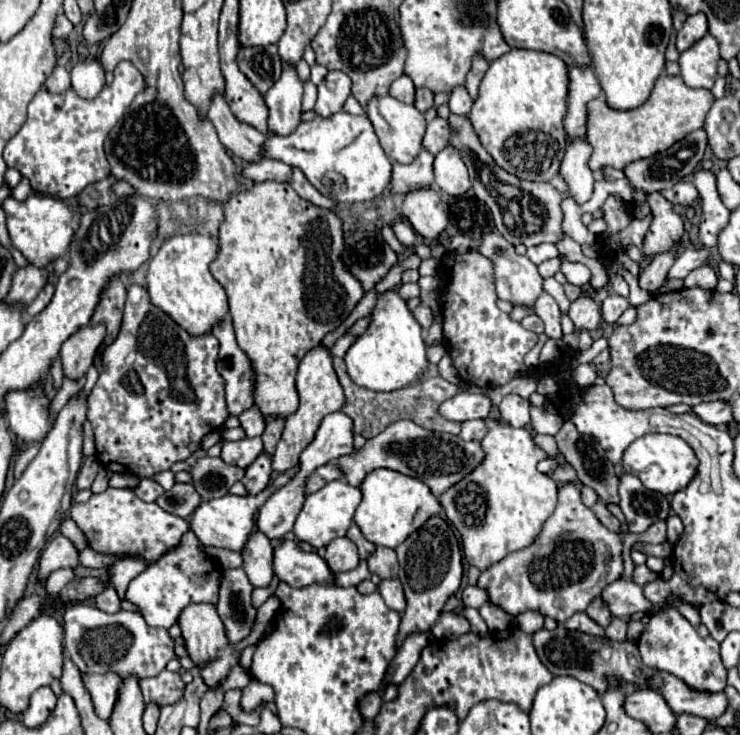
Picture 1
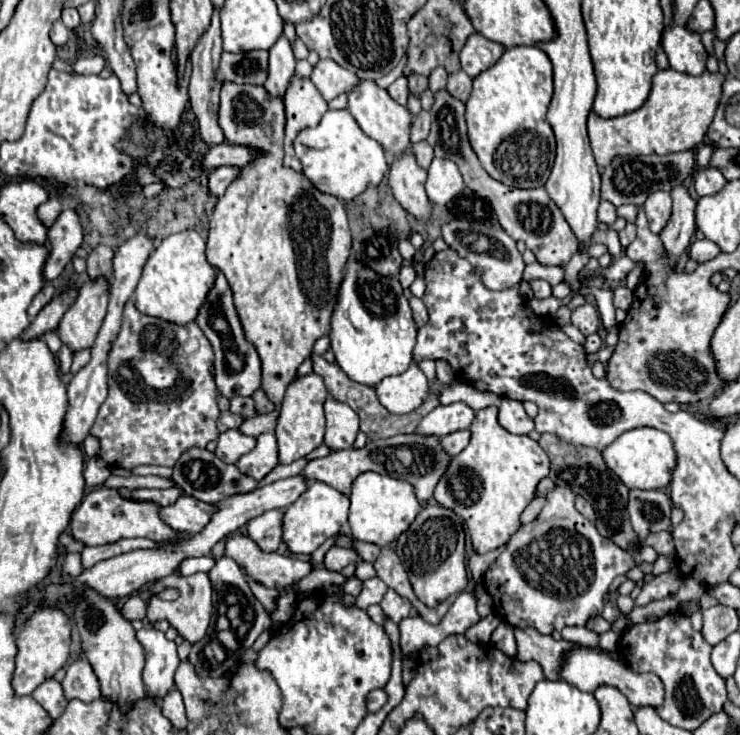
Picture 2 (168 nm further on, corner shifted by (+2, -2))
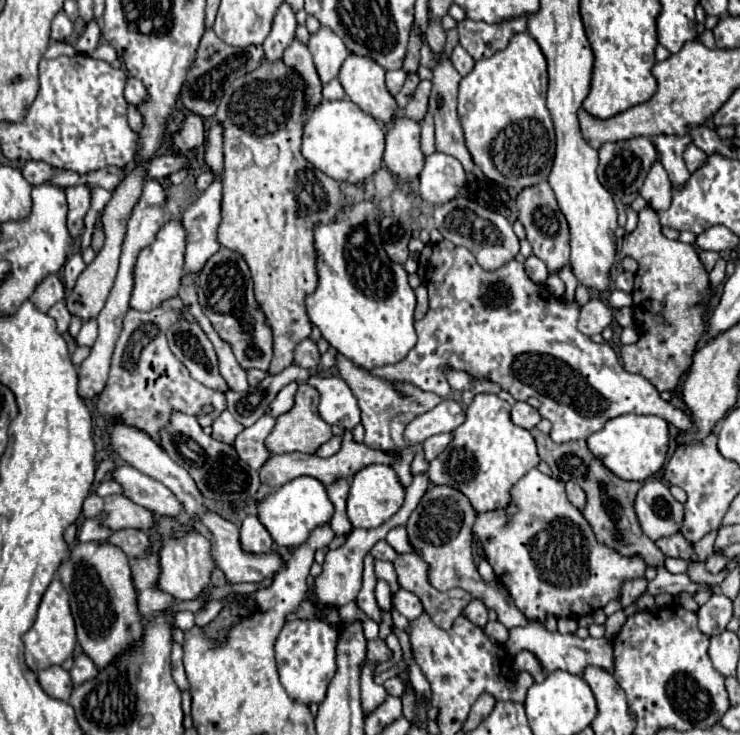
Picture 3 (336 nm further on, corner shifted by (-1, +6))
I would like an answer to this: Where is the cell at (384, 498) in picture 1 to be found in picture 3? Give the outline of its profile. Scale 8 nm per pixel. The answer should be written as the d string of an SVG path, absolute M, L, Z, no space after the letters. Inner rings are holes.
M370 464L354 474L348 494L348 520L354 528L378 528L388 522L404 504L404 486L400 486L400 478L390 466Z

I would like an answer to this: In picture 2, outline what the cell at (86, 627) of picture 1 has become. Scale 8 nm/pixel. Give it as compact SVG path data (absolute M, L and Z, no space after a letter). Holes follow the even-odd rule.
M143 628L137 632L137 640L145 648L145 670L143 670L143 682L149 694L157 698L165 698L173 688L173 674L179 666L177 646L175 642L167 640L163 632Z

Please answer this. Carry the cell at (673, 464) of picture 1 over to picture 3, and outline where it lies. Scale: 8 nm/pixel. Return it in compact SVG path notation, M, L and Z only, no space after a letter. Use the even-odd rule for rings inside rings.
M624 414L614 420L608 420L606 426L592 434L588 440L588 448L596 458L604 462L616 476L622 480L644 482L646 478L654 476L662 470L670 446L670 430L668 422L658 416L638 416L638 414Z

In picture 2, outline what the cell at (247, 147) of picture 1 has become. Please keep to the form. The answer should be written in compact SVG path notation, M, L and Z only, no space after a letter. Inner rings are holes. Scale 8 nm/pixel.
M213 8L213 16L211 16L211 24L209 28L199 36L193 52L191 52L191 64L193 64L193 74L191 74L191 82L189 82L189 102L191 108L197 116L197 124L199 124L199 136L205 144L223 144L225 136L221 134L221 128L217 124L217 110L219 110L219 86L217 80L213 78L213 74L217 72L217 62L221 56L221 28L219 28L219 8Z

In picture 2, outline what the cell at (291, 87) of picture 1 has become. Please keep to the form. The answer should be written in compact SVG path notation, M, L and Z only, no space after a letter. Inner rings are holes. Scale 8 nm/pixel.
M285 34L269 48L269 70L265 88L273 96L283 96L289 78L295 74L295 56Z

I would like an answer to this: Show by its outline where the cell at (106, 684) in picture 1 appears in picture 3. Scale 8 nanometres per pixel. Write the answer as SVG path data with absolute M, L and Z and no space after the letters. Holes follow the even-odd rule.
M86 654L76 656L74 666L72 666L72 670L70 670L70 676L72 676L74 686L80 686L80 684L84 684L84 682L96 678L96 674L98 674L98 670L96 670L94 662L92 662Z

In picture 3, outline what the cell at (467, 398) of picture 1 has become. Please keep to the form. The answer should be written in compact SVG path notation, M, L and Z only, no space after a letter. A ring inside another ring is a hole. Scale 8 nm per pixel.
M448 398L442 400L438 406L428 410L428 414L420 414L420 418L414 418L406 430L404 438L410 444L422 444L426 438L442 432L452 432L464 422L464 408L460 402Z

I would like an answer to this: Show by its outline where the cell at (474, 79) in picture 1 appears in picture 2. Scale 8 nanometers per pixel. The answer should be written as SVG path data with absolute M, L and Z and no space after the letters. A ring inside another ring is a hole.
M471 34L463 46L463 50L459 52L459 60L461 60L461 68L475 78L477 74L481 74L483 70L487 70L489 66L493 66L501 54L505 52L505 46L499 42L493 42L481 34Z

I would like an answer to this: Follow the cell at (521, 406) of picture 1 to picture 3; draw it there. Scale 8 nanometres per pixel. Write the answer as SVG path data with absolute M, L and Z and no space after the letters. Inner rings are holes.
M516 402L516 404L512 406L510 416L512 416L512 422L514 422L516 426L526 428L526 430L534 428L534 426L542 420L540 414L538 414L538 410L534 410L528 402Z

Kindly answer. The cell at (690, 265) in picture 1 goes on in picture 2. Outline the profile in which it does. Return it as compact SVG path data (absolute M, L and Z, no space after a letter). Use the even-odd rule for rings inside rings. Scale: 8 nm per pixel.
M705 238L705 240L695 240L695 242L691 244L691 248L689 248L689 256L691 256L693 260L697 260L699 264L715 258L717 254L721 254L719 246L717 246L715 242L707 240L707 238Z

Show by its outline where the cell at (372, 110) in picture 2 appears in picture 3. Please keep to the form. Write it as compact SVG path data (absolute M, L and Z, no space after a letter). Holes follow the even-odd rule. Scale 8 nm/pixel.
M348 54L340 68L338 80L346 96L372 118L390 124L396 118L398 104L384 84L384 68L370 58Z

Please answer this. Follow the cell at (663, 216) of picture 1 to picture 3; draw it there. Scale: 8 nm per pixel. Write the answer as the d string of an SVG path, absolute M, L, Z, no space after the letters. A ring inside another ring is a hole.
M656 162L640 190L640 196L648 202L650 208L654 208L656 212L660 210L668 210L670 200L672 200L672 186L668 180L666 170L662 168L660 162Z

